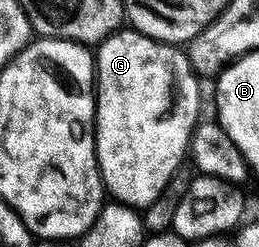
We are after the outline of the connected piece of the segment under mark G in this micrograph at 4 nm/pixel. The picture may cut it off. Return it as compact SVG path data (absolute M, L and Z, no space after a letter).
M121 29L115 31L113 35L108 35L95 48L94 62L96 65L96 82L94 90L96 92L96 156L100 166L100 176L104 182L105 192L115 202L124 203L128 207L143 209L156 200L166 189L166 185L174 178L185 162L190 151L192 135L196 132L197 123L201 122L199 111L199 83L196 71L189 63L187 54L175 43L163 43L157 39L151 39L142 34L141 31L131 29Z

